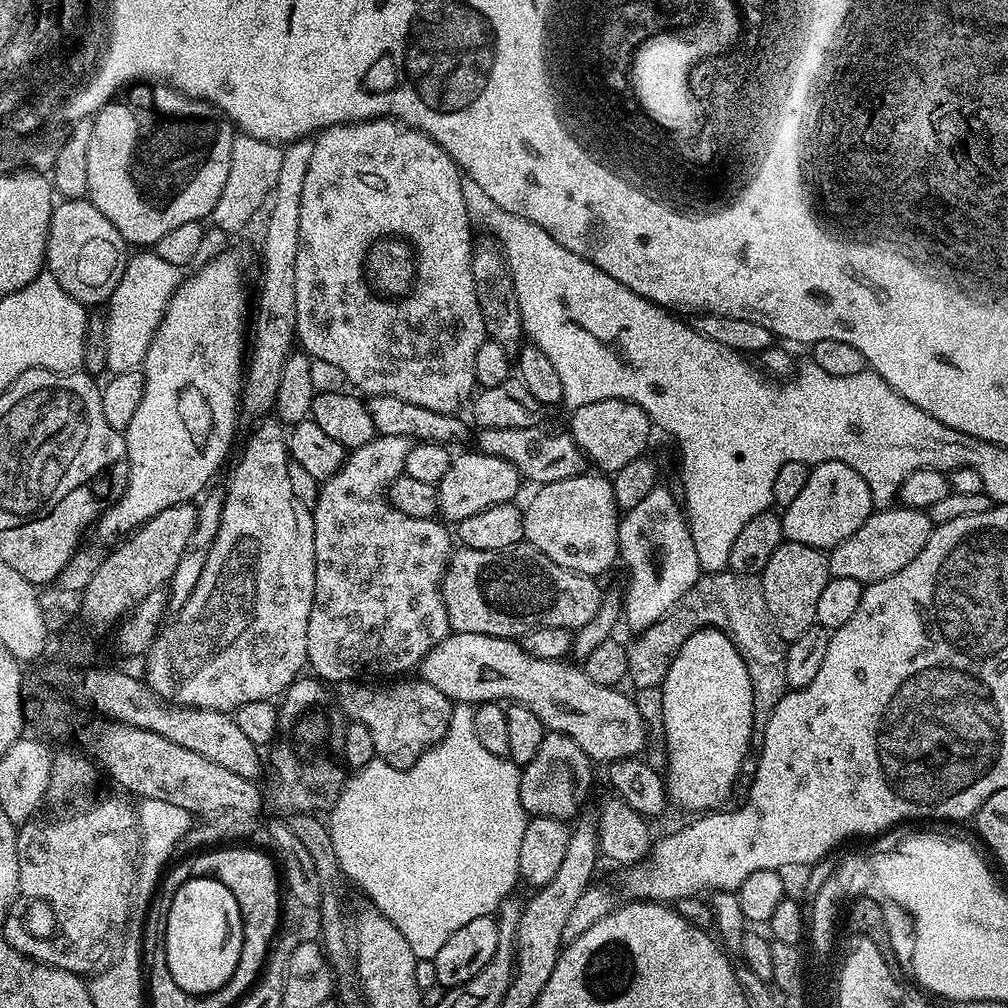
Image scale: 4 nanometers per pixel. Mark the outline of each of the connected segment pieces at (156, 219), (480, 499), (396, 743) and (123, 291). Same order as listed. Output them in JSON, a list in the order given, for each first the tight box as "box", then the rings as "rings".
[{"box":[86,82,234,246],"rings":[[[136,82],[123,95],[100,109],[92,125],[94,134],[90,134],[90,151],[86,153],[87,199],[102,210],[125,242],[132,246],[154,246],[158,238],[174,230],[174,226],[211,217],[230,173],[234,137],[232,121],[219,108],[205,100],[193,100],[167,84]]]},{"box":[436,450,521,522],"rings":[[[479,450],[471,451],[464,452],[461,456],[453,455],[450,470],[446,470],[446,475],[436,485],[439,515],[445,521],[459,522],[470,518],[470,514],[478,514],[478,510],[486,510],[499,504],[511,504],[520,492],[521,474],[514,465],[506,462],[506,458],[494,458]]]},{"box":[336,678,454,769],"rings":[[[412,678],[380,683],[348,682],[336,696],[344,716],[370,731],[377,759],[384,760],[394,769],[414,766],[426,749],[445,736],[454,707],[454,702],[436,686],[419,678],[408,679]]]},{"box":[106,251,182,375],"rings":[[[155,251],[139,252],[142,253],[129,257],[126,270],[123,271],[114,294],[106,304],[106,356],[108,372],[111,375],[133,372],[143,365],[153,334],[182,279],[181,269],[163,261]]]}]

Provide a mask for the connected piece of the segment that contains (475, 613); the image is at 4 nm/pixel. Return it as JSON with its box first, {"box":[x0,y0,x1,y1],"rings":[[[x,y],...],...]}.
{"box":[440,542,602,638],"rings":[[[521,542],[501,552],[457,547],[448,558],[448,569],[444,571],[440,589],[448,615],[448,627],[452,632],[523,638],[528,632],[546,626],[569,630],[586,626],[586,622],[598,614],[602,599],[602,591],[596,584],[599,584],[597,577],[566,570],[566,566],[550,562],[550,558],[546,558],[546,554],[534,545]]]}

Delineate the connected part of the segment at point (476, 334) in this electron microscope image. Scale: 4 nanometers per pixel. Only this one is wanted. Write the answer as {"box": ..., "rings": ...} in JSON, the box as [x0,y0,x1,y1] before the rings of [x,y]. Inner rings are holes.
{"box":[294,118,486,413],"rings":[[[381,118],[378,120],[358,120],[350,124],[336,124],[332,128],[325,128],[315,137],[314,154],[310,158],[310,167],[306,169],[306,183],[302,185],[302,210],[298,222],[298,266],[294,266],[294,298],[296,299],[296,338],[299,347],[303,349],[313,360],[331,362],[333,366],[339,366],[342,374],[346,374],[348,384],[353,389],[359,390],[366,396],[378,394],[390,394],[398,398],[406,398],[406,402],[414,402],[428,410],[439,412],[457,413],[462,402],[473,395],[477,387],[474,378],[474,357],[478,355],[478,346],[486,339],[484,323],[482,322],[482,310],[478,310],[478,294],[474,294],[474,274],[472,273],[472,250],[474,247],[474,225],[466,210],[466,198],[462,198],[462,173],[452,156],[446,154],[446,150],[438,142],[431,140],[427,134],[401,124],[398,120]]]}

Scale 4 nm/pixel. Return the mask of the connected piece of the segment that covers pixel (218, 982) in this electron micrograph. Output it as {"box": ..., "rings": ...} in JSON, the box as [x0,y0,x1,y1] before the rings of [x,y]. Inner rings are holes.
{"box":[164,878,244,996],"rings":[[[190,878],[167,901],[166,919],[164,920],[164,949],[166,950],[166,966],[191,996],[207,996],[210,992],[217,992],[234,974],[242,954],[244,941],[244,917],[238,910],[238,902],[234,894],[220,880],[214,878]]]}

